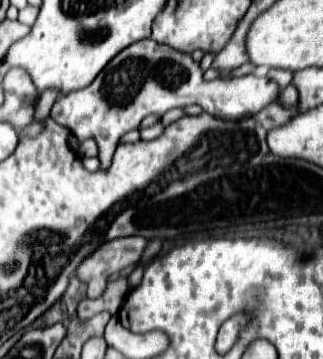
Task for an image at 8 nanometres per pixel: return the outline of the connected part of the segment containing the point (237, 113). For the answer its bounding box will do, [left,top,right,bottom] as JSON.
[51,39,279,169]

